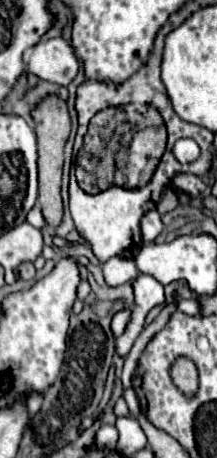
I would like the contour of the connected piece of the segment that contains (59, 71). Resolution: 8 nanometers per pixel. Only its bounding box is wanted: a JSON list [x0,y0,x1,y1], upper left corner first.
[28,38,80,86]

